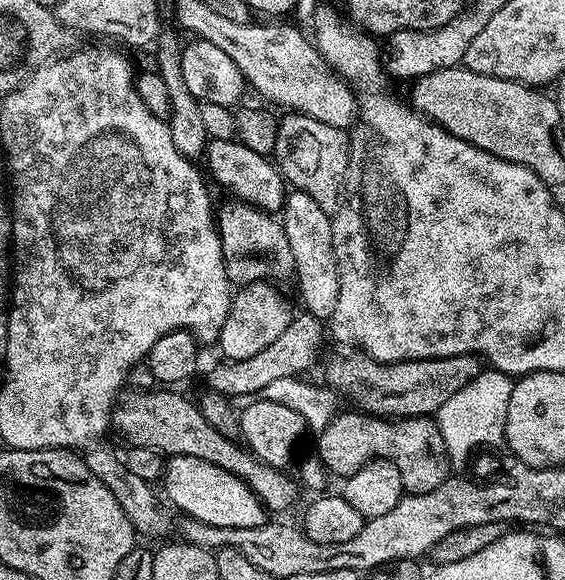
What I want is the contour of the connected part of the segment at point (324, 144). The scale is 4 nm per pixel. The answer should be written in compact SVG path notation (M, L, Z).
M287 111L278 121L276 146L273 159L291 189L312 194L320 210L335 213L344 195L348 162L350 161L350 138L345 128L324 126L316 118L302 112Z

